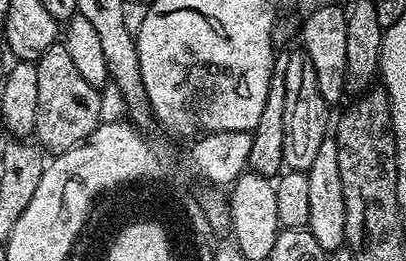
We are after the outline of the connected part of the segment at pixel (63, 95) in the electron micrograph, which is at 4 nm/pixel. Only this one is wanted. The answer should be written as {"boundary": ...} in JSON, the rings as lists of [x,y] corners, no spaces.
{"boundary":[[[56,44],[49,47],[35,63],[35,67],[37,68],[37,120],[34,137],[44,151],[51,150],[52,155],[63,154],[69,148],[81,144],[101,125],[101,108],[105,102],[104,99],[99,99],[100,91],[95,90],[93,84],[84,80],[81,72],[77,72],[73,59],[63,45]]]}

